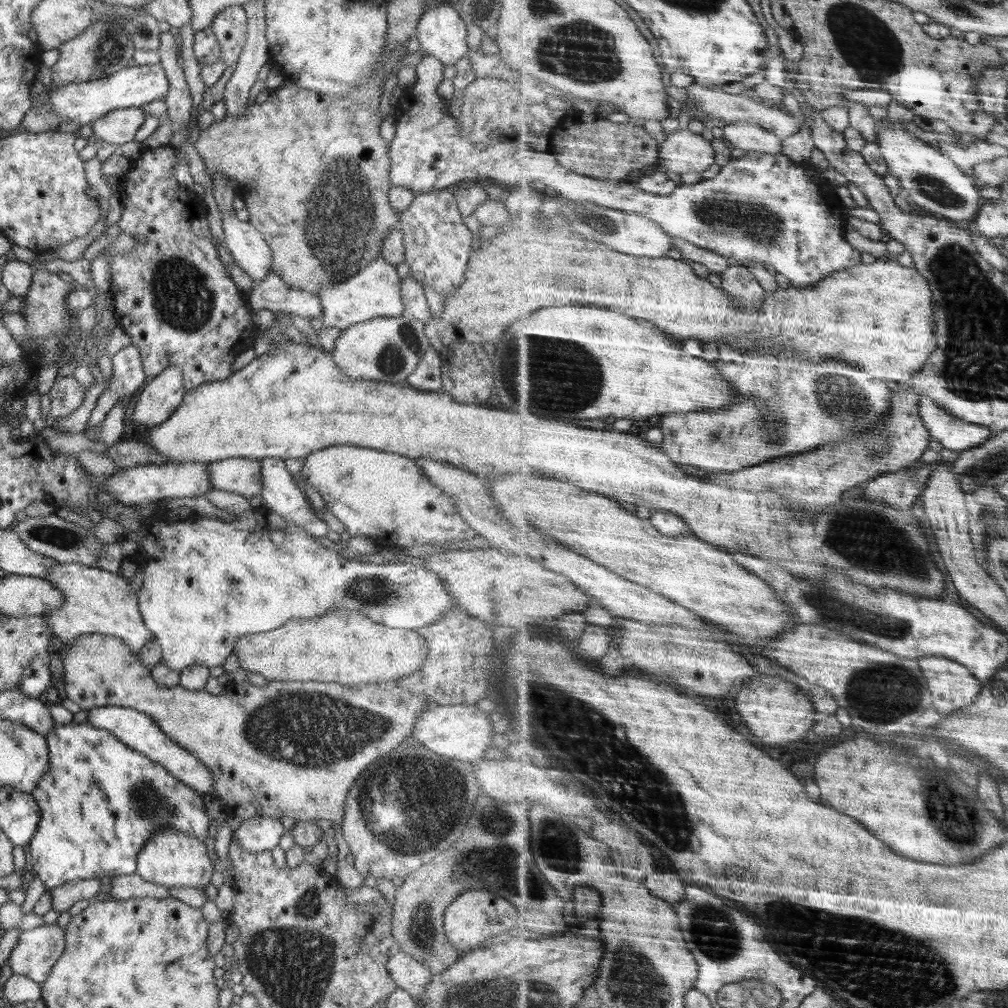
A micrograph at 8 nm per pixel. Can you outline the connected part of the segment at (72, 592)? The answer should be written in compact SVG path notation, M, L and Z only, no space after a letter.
M58 563L55 567L45 579L63 594L63 603L44 615L47 616L49 630L56 638L68 644L75 641L76 637L90 633L110 635L122 639L136 654L144 650L144 645L152 640L153 634L143 623L138 595L128 580L119 573L90 568L80 563Z

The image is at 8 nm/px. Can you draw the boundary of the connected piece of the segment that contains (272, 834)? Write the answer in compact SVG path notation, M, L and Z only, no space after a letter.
M253 817L242 821L238 830L233 832L242 849L252 853L272 851L286 843L282 823L271 817Z

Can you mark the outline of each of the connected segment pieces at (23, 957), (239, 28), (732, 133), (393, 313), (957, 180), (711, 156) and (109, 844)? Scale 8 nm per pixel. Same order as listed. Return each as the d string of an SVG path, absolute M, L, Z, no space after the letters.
M56 923L21 931L18 942L7 959L13 974L21 974L34 982L43 983L48 978L52 965L64 952L64 933L65 930Z
M243 5L224 8L214 17L210 27L221 46L221 59L227 67L237 64L247 39L247 14Z
M738 121L724 125L724 129L724 141L730 141L737 153L762 151L783 154L783 138L761 124L752 121Z
M378 257L345 281L326 285L326 288L322 288L318 293L324 311L321 320L323 327L334 327L344 331L352 324L360 324L371 319L402 316L406 311L400 294L400 283L401 278L396 273L396 267L385 258Z
M884 129L878 135L877 143L889 171L909 192L908 199L913 205L935 216L974 222L986 199L978 193L974 179L964 174L964 170L952 160L951 156L943 153L938 146L926 143L902 129Z
M689 129L671 133L661 146L660 168L678 174L707 171L717 163L715 141L706 140L701 134Z
M73 722L66 724L56 723L53 729L50 729L45 734L45 739L49 750L50 768L40 778L40 782L36 784L36 788L31 793L34 801L36 801L36 805L40 807L40 820L37 824L38 830L34 832L34 836L32 836L32 840L28 846L31 846L31 868L33 868L33 874L40 877L40 880L42 880L48 890L71 880L100 879L103 876L113 878L115 876L136 873L138 853L144 848L144 844L152 838L152 834L156 834L156 830L164 830L164 828L170 827L178 830L178 832L182 832L182 834L186 834L186 836L192 836L192 838L200 840L202 844L206 842L208 832L210 832L209 824L211 818L207 814L204 795L199 794L196 790L172 777L172 774L168 773L161 764L156 764L147 756L128 748L111 732L102 728L94 728L88 722L80 724Z

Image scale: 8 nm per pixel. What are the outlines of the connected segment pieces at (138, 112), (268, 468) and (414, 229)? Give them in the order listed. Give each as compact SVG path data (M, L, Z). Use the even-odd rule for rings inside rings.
M138 108L111 110L92 123L92 140L106 144L126 144L135 140L135 134L144 122L145 112Z
M263 458L260 461L261 483L263 489L261 492L263 498L263 508L273 510L279 514L285 521L298 525L308 532L316 539L319 536L326 536L329 531L328 525L322 518L317 517L316 512L312 509L308 498L303 492L302 488L296 483L296 479L290 475L290 472L285 467L285 459L278 458Z
M450 191L417 193L408 208L400 212L398 227L402 230L405 262L418 282L428 284L444 299L452 296L463 283L471 255L472 232L462 223L462 214Z

